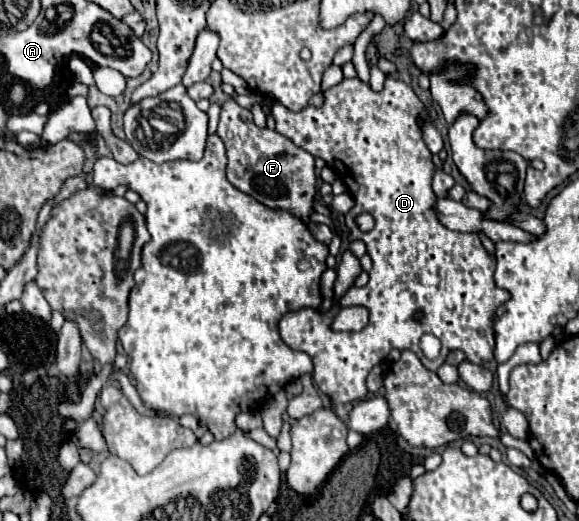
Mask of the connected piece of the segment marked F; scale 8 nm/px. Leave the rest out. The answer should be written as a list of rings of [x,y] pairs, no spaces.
[[[232,97],[222,105],[218,137],[224,141],[228,151],[226,177],[238,191],[254,197],[270,209],[286,211],[302,223],[310,223],[316,201],[316,171],[314,157],[308,151],[300,149],[278,131],[256,127],[252,113],[240,107]]]

